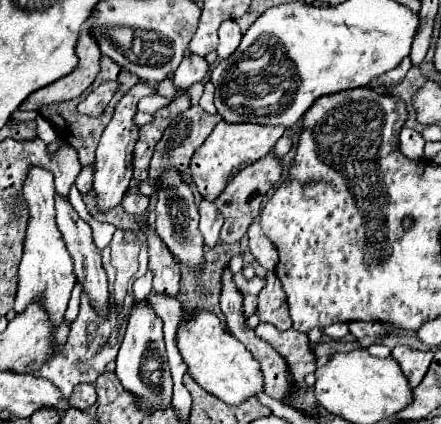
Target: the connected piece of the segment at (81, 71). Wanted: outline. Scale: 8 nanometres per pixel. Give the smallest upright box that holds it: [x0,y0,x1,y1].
[19,31,101,111]

